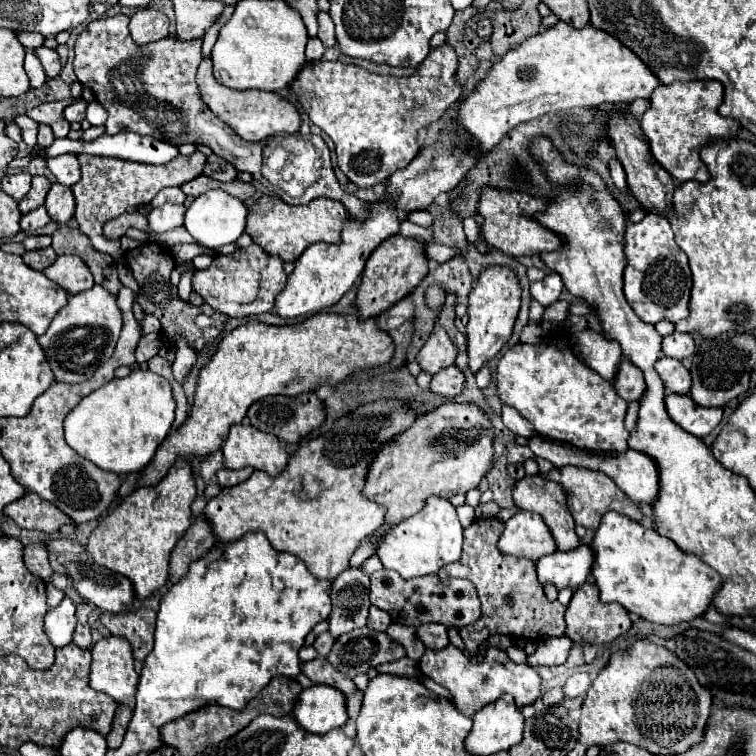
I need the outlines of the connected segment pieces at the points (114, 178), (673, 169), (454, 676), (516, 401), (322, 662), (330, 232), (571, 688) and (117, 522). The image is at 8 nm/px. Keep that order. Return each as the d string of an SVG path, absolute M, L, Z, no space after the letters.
M194 152L190 156L178 156L168 164L162 166L150 166L150 164L138 164L138 162L122 162L114 158L102 158L102 156L90 156L90 154L78 154L80 162L80 180L72 186L74 198L76 198L76 222L78 228L90 238L92 246L100 252L118 254L122 256L122 248L114 246L112 242L106 242L102 238L102 226L110 218L120 216L130 206L148 206L152 198L162 190L170 186L182 186L198 176L202 176L206 166L206 156L202 152Z
M694 80L674 82L658 86L650 98L650 108L642 118L642 130L650 142L650 150L658 164L662 164L674 180L708 182L708 166L700 158L700 150L712 140L738 138L740 122L734 118L722 118L718 106L722 104L724 86L718 80Z
M448 644L442 650L426 650L424 656L420 658L420 670L424 676L444 686L452 694L452 704L456 706L456 710L468 718L472 718L486 704L498 700L502 694L514 696L514 702L520 710L538 700L538 690L542 696L542 684L540 684L542 680L538 672L528 664L510 662L508 656L496 648L486 648L484 658L476 664L472 664L470 658L454 644Z
M568 336L540 344L516 344L498 360L496 372L496 392L502 404L516 408L540 436L582 450L628 450L630 434L622 424L628 402L576 358Z
M314 658L310 662L304 662L300 666L300 670L314 682L314 684L326 684L332 686L336 690L340 690L344 696L352 696L358 692L356 684L346 678L344 674L338 674L338 670L334 670L330 666L330 662L326 662L326 658Z
M260 196L248 208L248 224L246 232L254 238L258 246L274 256L280 256L284 262L296 262L296 258L314 242L326 244L340 244L342 242L342 228L348 220L348 212L342 202L316 198L306 206L290 206L282 202L278 196Z
M578 672L578 674L572 674L572 676L566 680L566 684L564 684L562 690L564 690L564 696L566 696L566 698L576 698L576 696L584 694L584 692L590 688L590 684L592 684L590 676L584 674L584 672Z
M176 458L168 474L154 486L142 486L104 516L88 538L86 550L96 564L134 582L136 598L148 598L168 580L170 550L194 522L190 504L196 498L196 478L186 458Z

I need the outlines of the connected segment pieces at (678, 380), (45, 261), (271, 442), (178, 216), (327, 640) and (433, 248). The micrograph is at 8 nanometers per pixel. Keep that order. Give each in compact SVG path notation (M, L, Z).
M664 356L656 362L656 372L670 392L676 392L676 394L688 394L690 392L690 382L692 382L690 372L682 366L680 360Z
M42 248L42 250L32 250L32 252L26 252L24 256L24 262L34 268L34 270L44 270L46 266L50 266L54 260L56 260L56 254L52 248Z
M236 424L222 446L226 466L232 470L252 466L268 476L278 476L288 466L288 452L284 444L274 436L254 430L246 424Z
M166 204L166 206L154 208L148 214L148 226L150 226L150 230L154 234L168 232L168 230L172 230L176 226L182 226L184 212L186 212L184 206L174 206L174 204Z
M322 632L320 636L316 636L316 640L314 640L312 646L316 648L316 652L318 652L320 656L326 656L326 654L330 652L332 644L334 644L334 638L332 638L328 632Z
M427 243L424 245L424 249L426 250L427 258L434 259L439 264L443 264L444 262L447 262L458 253L456 248L444 246L441 244Z

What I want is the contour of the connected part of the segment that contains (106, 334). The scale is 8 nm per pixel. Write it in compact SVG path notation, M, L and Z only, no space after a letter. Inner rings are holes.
M94 286L90 290L78 292L68 298L68 304L58 310L46 334L38 336L38 344L42 346L50 370L56 382L80 384L92 378L94 370L106 362L116 346L122 328L122 314L116 306L116 298L108 294L102 286Z

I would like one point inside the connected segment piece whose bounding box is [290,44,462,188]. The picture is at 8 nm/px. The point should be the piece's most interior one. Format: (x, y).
(373, 120)

